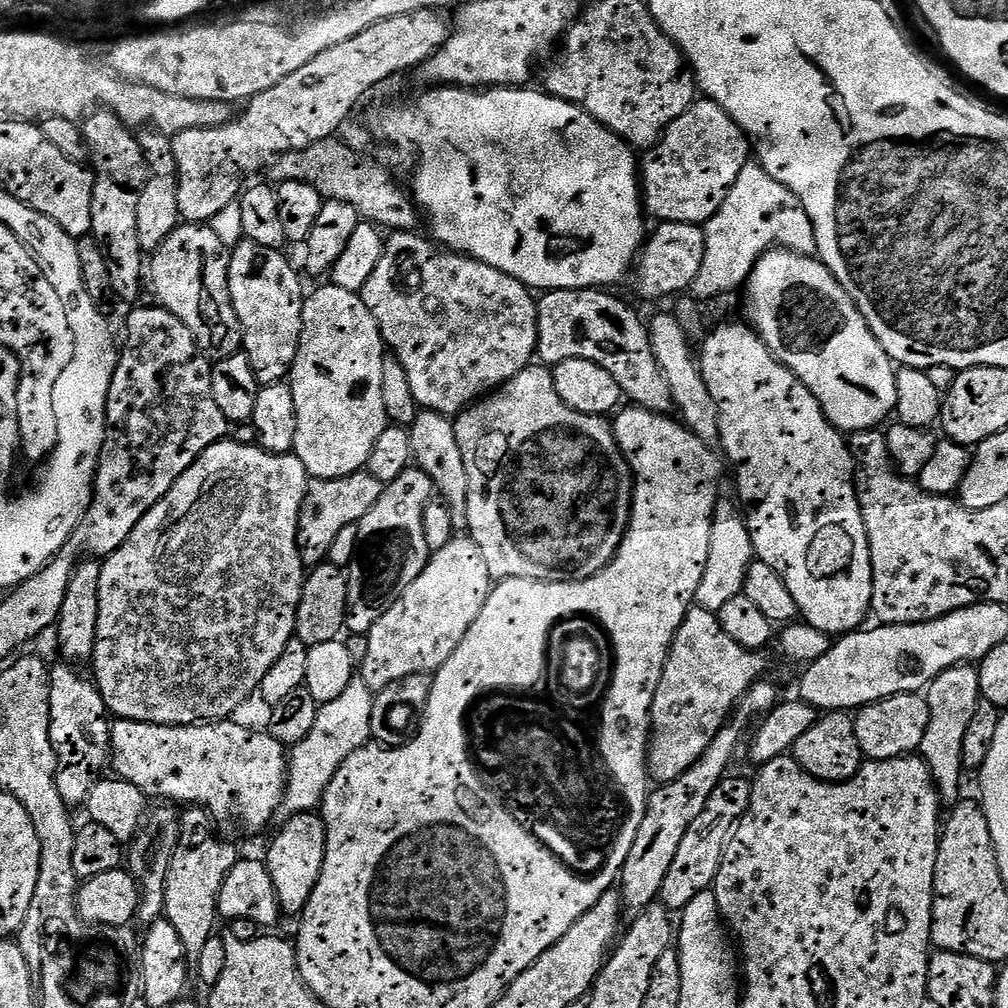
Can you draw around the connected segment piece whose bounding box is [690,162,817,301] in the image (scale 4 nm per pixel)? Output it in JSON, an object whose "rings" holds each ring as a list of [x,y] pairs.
{"rings":[[[749,162],[742,174],[738,174],[722,206],[703,225],[703,229],[702,270],[694,278],[690,289],[691,295],[697,296],[697,301],[724,296],[735,288],[743,289],[760,257],[769,250],[777,248],[803,256],[817,255],[814,226],[800,199],[789,188],[782,186],[782,182],[770,178],[758,162]]]}

